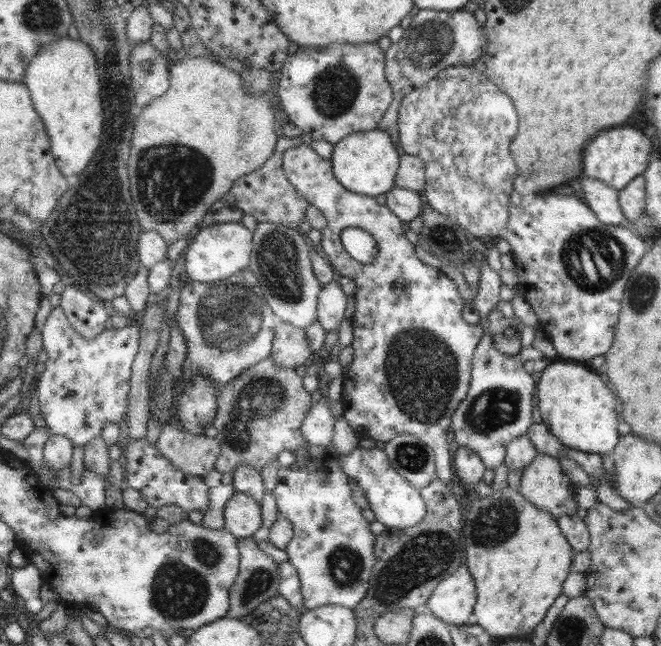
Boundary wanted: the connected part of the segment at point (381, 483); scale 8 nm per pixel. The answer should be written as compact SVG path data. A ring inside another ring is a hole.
M358 446L350 454L344 454L337 457L339 467L349 479L354 479L356 484L362 488L370 505L372 512L376 514L376 521L384 524L388 530L408 529L419 524L426 516L426 504L418 489L413 488L392 466L384 450L380 448L362 448Z

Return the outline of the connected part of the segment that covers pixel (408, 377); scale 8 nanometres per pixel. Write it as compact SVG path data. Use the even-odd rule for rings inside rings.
M302 142L285 150L283 169L290 184L326 217L327 226L320 230L320 252L330 261L337 277L348 276L356 283L356 310L350 318L353 328L353 360L342 376L342 416L361 440L370 437L387 443L400 434L416 436L434 451L437 479L444 485L449 485L455 469L448 442L450 424L458 404L466 398L470 388L472 359L484 333L482 327L464 321L462 310L466 303L458 293L454 281L440 269L424 264L416 256L415 246L405 236L407 225L386 205L378 204L374 197L346 190L334 176L331 160L324 160L310 145ZM346 228L360 228L372 236L378 250L372 262L360 263L344 249L341 234Z

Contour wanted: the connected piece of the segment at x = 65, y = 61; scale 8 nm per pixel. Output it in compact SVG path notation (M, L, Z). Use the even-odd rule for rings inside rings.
M64 36L38 49L24 73L23 83L28 87L34 109L46 125L46 134L50 135L50 151L56 167L65 177L82 174L102 142L104 114L96 66L98 61L90 45Z

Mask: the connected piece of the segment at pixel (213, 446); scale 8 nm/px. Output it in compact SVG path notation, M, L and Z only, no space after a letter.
M176 418L168 420L162 424L161 436L155 445L155 448L169 460L174 468L196 477L203 478L206 474L215 470L215 465L220 453L220 446L214 437L195 436L182 430L182 424L178 423Z

